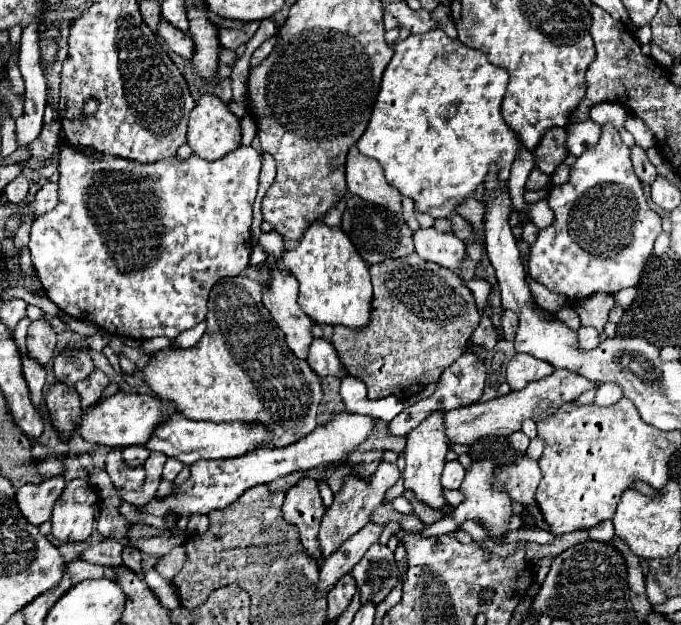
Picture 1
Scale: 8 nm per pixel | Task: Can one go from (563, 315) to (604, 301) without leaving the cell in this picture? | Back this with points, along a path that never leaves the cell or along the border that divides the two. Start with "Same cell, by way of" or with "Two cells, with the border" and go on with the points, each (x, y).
Two cells, with the border (574, 305), (575, 311), (577, 311), (577, 313), (579, 314), (582, 326)

